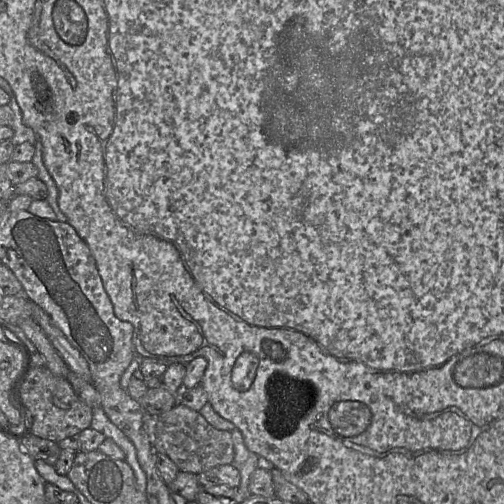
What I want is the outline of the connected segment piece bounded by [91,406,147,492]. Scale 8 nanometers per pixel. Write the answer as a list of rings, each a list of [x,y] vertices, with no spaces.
[[[102,406],[93,408],[91,427],[103,433],[107,438],[112,439],[124,451],[125,461],[130,465],[134,472],[138,488],[142,492],[146,492],[147,478],[139,464],[134,444],[110,421]]]

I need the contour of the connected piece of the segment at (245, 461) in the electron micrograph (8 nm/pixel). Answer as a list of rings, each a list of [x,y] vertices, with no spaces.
[[[238,428],[232,432],[232,440],[234,444],[234,459],[232,466],[234,466],[241,476],[240,485],[237,488],[243,499],[251,497],[250,493],[250,478],[255,470],[261,466],[262,459],[254,452],[249,450],[244,442],[243,435]]]

